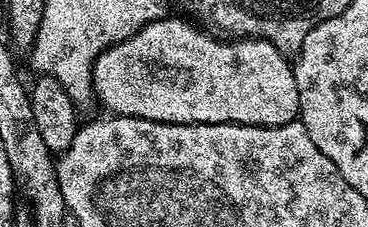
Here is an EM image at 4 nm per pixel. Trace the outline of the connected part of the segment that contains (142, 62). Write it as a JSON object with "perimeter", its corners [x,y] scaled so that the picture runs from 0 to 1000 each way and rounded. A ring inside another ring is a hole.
{"perimeter":[[[465,70],[432,79],[429,93],[389,115],[364,159],[353,159],[329,185],[313,185],[261,251],[261,278],[250,286],[250,392],[258,445],[264,454],[272,445],[293,480],[285,489],[329,520],[394,520],[397,529],[459,537],[462,546],[527,546],[530,537],[603,546],[606,537],[633,537],[660,555],[764,555],[807,533],[815,498],[815,410],[810,405],[810,370],[799,352],[796,278],[785,269],[777,242],[755,229],[755,211],[745,211],[745,194],[734,194],[709,167],[647,167],[628,185],[546,123],[530,93],[503,79],[465,79]]]}

